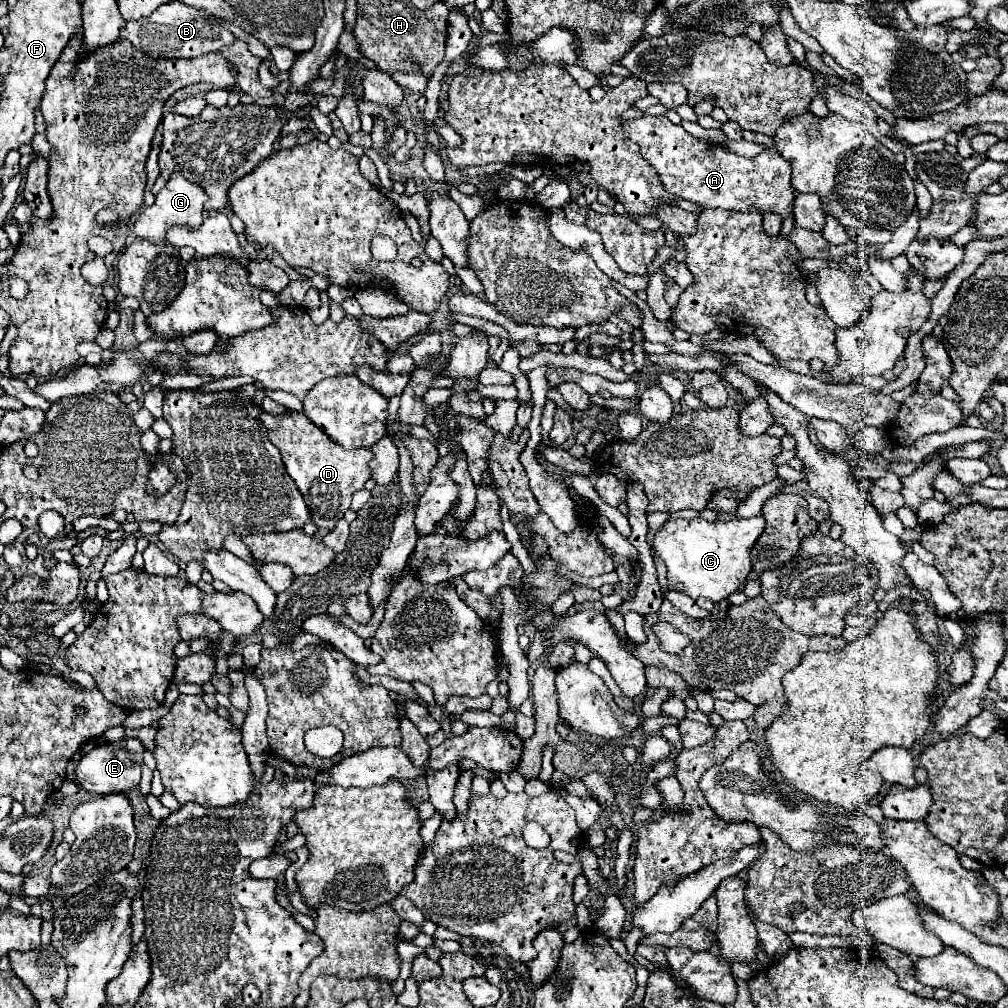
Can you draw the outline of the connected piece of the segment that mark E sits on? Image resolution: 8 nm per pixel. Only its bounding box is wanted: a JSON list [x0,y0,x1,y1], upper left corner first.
[75,737,145,795]

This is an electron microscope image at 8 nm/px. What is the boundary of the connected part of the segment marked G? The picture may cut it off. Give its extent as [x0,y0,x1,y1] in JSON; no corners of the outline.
[133,175,207,243]

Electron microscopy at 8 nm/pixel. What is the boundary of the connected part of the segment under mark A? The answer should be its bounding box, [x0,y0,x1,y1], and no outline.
[623,115,793,217]

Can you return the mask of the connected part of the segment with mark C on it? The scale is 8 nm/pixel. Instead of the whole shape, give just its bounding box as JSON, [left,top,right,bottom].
[653,515,765,603]

